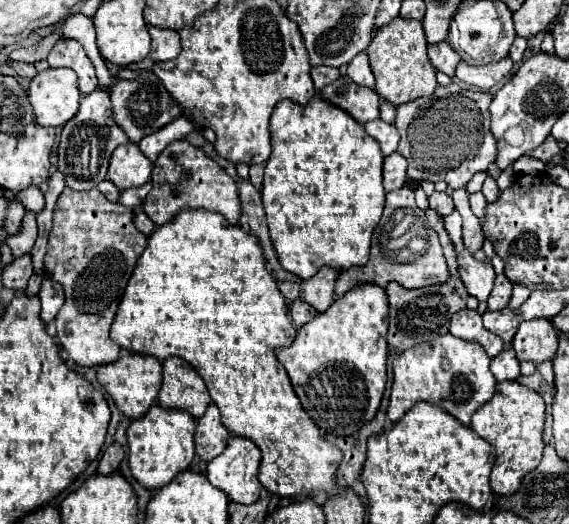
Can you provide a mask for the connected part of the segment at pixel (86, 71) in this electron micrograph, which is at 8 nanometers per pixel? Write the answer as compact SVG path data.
M76 40L58 42L48 56L48 64L52 68L72 68L78 74L82 94L90 94L98 88L98 78L96 78L94 66L92 66L90 58L86 56L82 44Z

